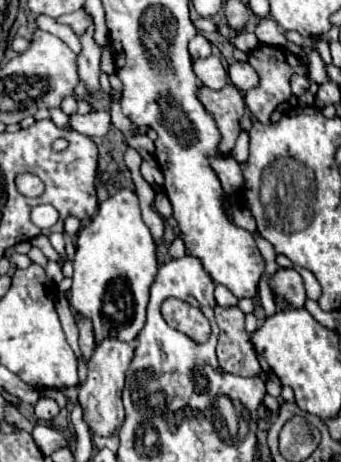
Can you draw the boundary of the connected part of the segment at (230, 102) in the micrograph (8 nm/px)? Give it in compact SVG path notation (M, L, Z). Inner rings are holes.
M228 83L226 87L214 91L206 85L202 85L198 91L198 99L204 105L204 109L214 117L216 127L220 131L220 145L218 145L218 155L226 157L234 149L234 143L240 133L240 119L246 111L244 97L240 91Z

